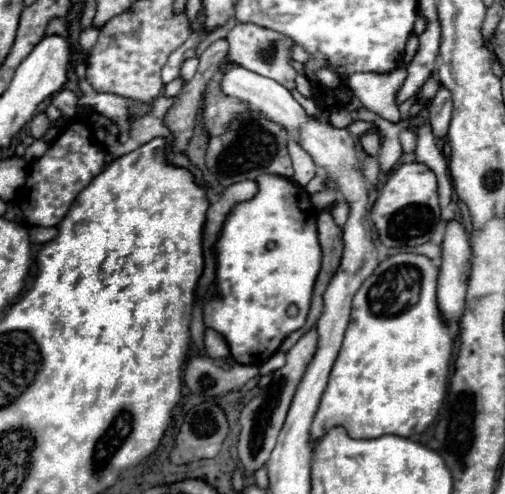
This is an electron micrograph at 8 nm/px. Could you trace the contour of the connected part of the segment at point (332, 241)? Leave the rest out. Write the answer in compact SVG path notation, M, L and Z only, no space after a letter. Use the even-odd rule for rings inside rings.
M320 212L318 218L316 218L316 224L318 224L318 240L320 240L320 246L322 246L322 268L320 268L320 274L316 278L312 308L310 308L306 324L300 330L292 332L282 342L280 352L288 352L316 324L316 320L322 314L322 296L324 296L324 292L326 292L326 288L328 288L328 284L330 284L336 268L340 266L340 260L342 260L342 252L344 252L342 228L332 220L332 214L330 212Z

